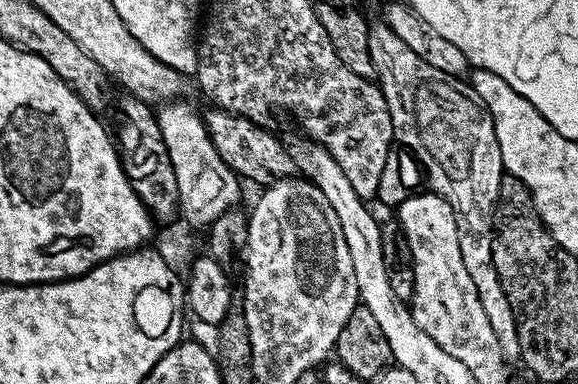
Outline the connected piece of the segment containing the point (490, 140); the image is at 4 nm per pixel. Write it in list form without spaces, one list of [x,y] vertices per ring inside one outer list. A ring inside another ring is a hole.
[[[371,24],[368,51],[372,55],[377,84],[386,96],[388,111],[392,115],[397,144],[409,149],[418,158],[429,188],[444,198],[458,214],[458,238],[464,267],[468,267],[468,275],[472,275],[472,283],[476,283],[476,295],[480,295],[484,315],[488,315],[488,323],[492,323],[492,331],[496,331],[502,352],[507,358],[517,358],[518,324],[512,315],[512,306],[504,295],[504,287],[500,287],[500,279],[494,266],[494,234],[492,221],[490,225],[490,212],[493,211],[494,204],[499,204],[498,192],[504,170],[500,159],[500,143],[496,143],[496,127],[492,127],[492,115],[486,112],[486,106],[461,80],[450,77],[444,71],[436,71],[436,67],[428,67],[428,63],[424,63],[424,59],[420,59],[416,51],[405,46],[400,35],[396,35],[396,31],[389,29],[386,24]]]

